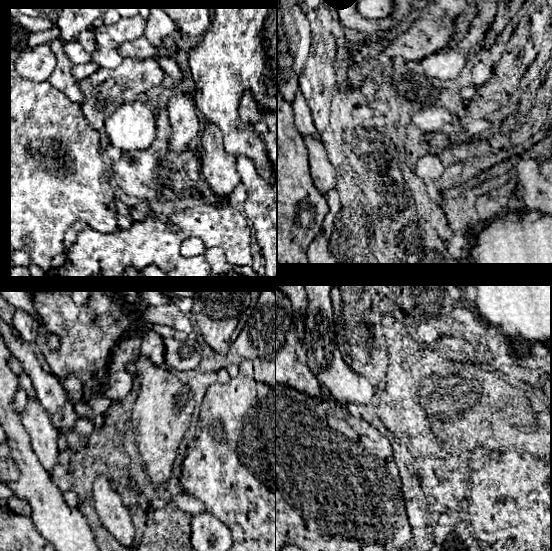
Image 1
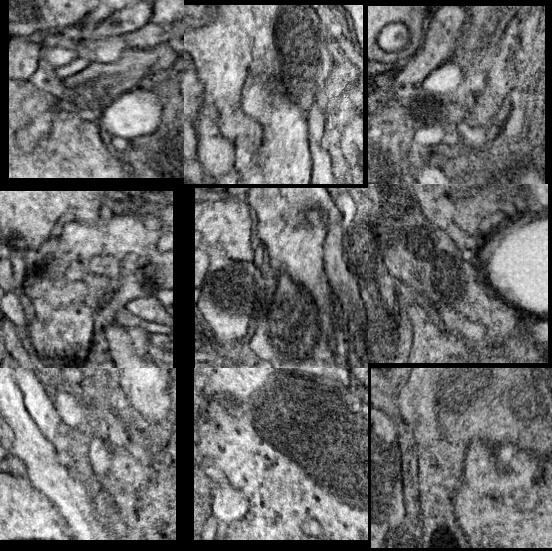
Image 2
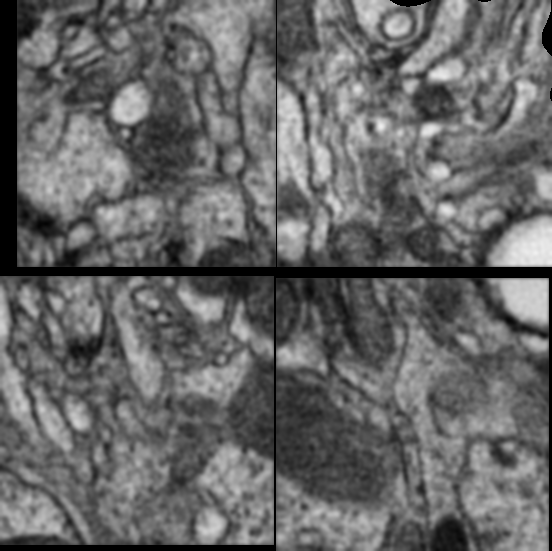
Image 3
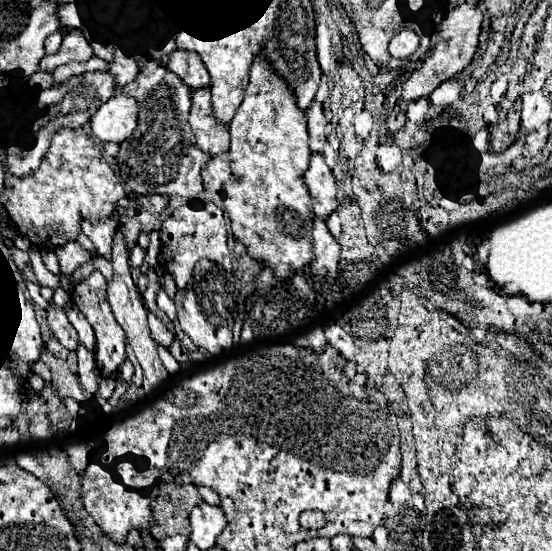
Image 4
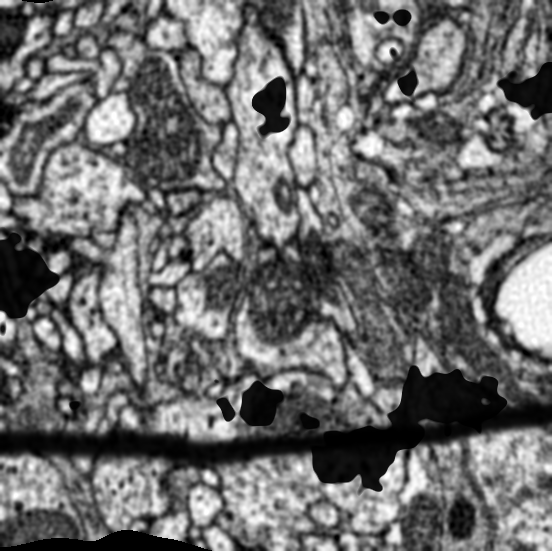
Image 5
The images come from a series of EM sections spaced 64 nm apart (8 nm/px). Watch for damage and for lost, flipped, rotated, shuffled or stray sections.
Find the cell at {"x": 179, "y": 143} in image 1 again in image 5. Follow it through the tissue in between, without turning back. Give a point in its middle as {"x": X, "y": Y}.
{"x": 168, "y": 35}

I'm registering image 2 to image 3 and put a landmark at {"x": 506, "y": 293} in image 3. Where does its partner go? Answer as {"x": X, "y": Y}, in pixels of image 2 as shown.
{"x": 514, "y": 283}

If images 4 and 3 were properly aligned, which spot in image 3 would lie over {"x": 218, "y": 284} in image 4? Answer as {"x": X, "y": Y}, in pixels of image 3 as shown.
{"x": 236, "y": 258}

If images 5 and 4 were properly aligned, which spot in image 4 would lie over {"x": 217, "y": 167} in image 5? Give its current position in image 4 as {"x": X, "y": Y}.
{"x": 200, "y": 180}

